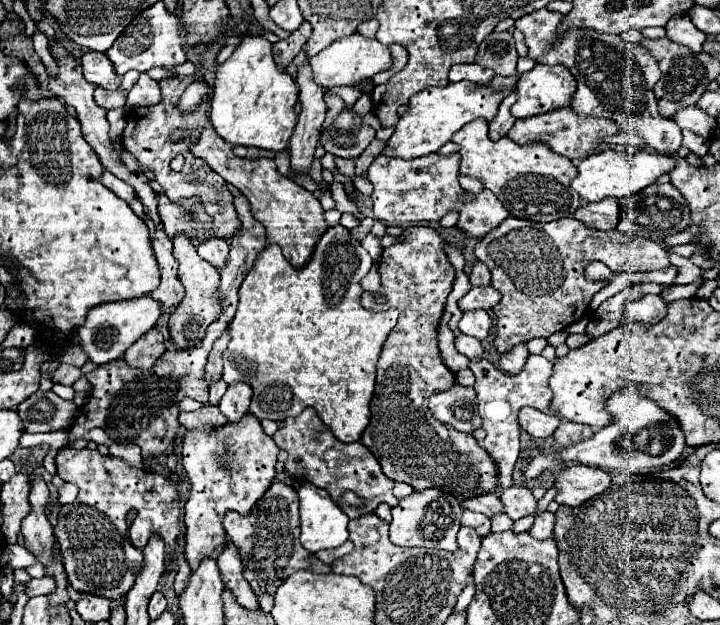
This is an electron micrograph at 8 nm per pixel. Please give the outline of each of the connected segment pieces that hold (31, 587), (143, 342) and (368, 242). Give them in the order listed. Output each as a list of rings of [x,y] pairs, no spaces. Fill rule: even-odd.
[[[40,577],[40,579],[30,579],[28,581],[28,595],[46,595],[46,593],[54,593],[56,591],[56,579],[54,577]]]
[[[158,329],[146,331],[138,341],[130,345],[130,349],[126,349],[124,361],[136,369],[150,369],[156,363],[156,359],[166,351],[162,341],[164,337]]]
[[[372,233],[367,234],[364,238],[364,248],[368,251],[371,257],[380,257],[383,252],[381,238],[378,240]]]

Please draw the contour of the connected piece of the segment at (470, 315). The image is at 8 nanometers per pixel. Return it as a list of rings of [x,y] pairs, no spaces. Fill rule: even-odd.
[[[474,309],[474,311],[464,311],[464,315],[458,323],[458,329],[476,339],[484,339],[490,333],[490,325],[492,325],[490,315],[482,309]]]

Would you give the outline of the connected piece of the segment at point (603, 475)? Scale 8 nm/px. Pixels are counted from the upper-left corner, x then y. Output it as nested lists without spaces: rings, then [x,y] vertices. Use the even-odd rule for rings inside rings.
[[[572,465],[556,475],[554,485],[558,487],[556,501],[560,505],[576,507],[586,499],[604,493],[610,487],[610,475],[598,467]]]

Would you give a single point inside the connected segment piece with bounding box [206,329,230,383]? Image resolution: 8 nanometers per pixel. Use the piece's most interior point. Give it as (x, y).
(214, 368)

